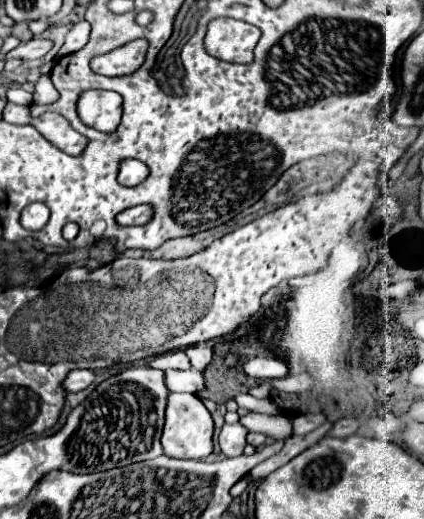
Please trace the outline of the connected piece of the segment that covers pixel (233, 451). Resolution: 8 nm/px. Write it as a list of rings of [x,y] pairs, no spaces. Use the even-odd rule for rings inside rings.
[[[239,423],[223,425],[223,429],[219,433],[221,453],[227,455],[227,457],[241,455],[243,447],[245,447],[245,435],[247,435],[247,429],[243,425],[239,425]]]

